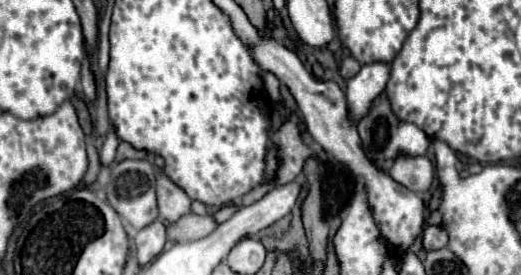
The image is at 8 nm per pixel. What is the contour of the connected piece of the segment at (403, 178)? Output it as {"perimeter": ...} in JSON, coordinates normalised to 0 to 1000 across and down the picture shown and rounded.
{"perimeter":[[[762,571],[747,636],[774,680],[797,702],[816,702],[831,665],[835,615],[823,571]]]}

